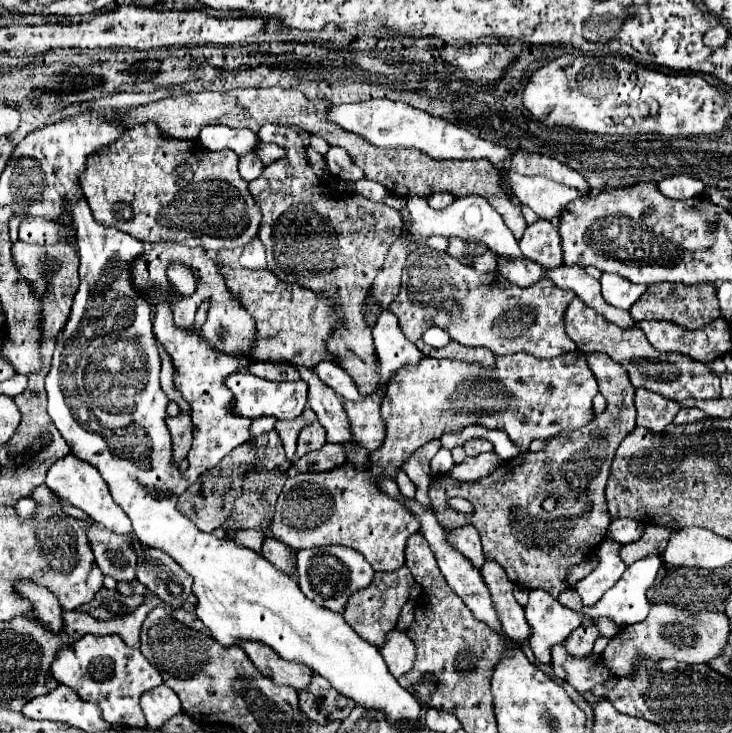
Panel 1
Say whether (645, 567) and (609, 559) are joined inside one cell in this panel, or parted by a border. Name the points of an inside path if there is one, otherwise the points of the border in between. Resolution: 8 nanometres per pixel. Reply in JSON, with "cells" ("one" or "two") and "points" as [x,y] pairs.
{"cells":"two","points":[[584,605],[595,605],[596,602],[599,602],[600,598],[606,593],[606,590],[615,586],[616,582],[624,575],[627,565]]}

